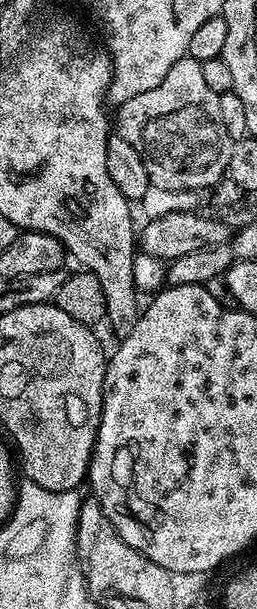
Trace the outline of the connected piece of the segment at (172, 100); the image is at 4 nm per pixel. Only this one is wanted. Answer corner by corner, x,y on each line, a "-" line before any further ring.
185,57
165,73
165,81
148,89
145,93
132,97
131,100
118,104
113,115
114,130
137,153
141,153
141,161
145,161
145,173
149,173
151,185
158,189
191,190
202,192
203,187
214,188
227,175
230,151
233,140
225,133
225,124
221,121
221,101
219,95
209,89
201,73
201,63

